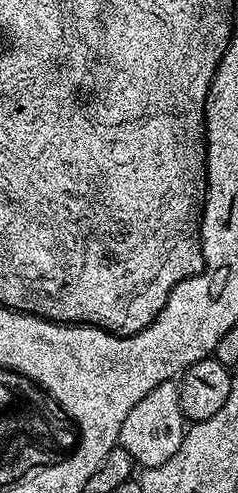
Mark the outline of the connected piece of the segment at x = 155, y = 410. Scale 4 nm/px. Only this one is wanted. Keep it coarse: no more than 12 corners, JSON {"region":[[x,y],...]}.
{"region":[[176,382],[139,399],[118,446],[138,466],[159,466],[182,445]]}

